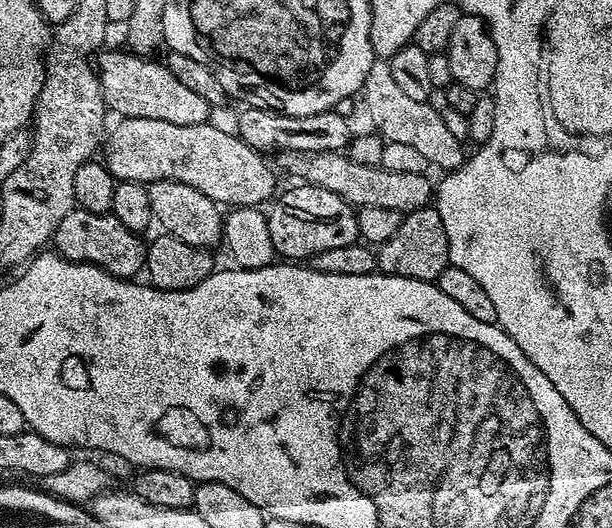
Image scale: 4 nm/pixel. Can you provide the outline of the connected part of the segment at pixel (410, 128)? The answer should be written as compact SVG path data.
M376 61L371 66L369 77L365 77L363 82L361 99L367 102L367 111L371 114L372 121L375 122L374 130L382 135L386 142L410 145L411 148L418 149L428 165L432 168L440 167L440 172L443 173L455 171L463 163L464 140L453 137L453 133L449 133L449 128L445 126L438 106L431 107L430 102L422 103L413 97L408 97L398 87L397 80L391 72L390 62Z

